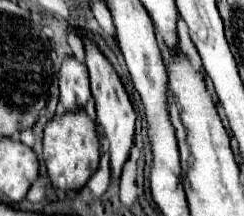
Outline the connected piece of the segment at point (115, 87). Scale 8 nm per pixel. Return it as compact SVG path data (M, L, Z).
M83 37L83 47L85 47L85 63L91 75L91 91L95 97L97 105L97 121L103 125L103 135L109 139L109 159L111 159L111 175L117 179L121 175L123 163L129 157L129 149L133 145L133 131L135 131L135 111L129 101L129 95L113 69L113 65L107 61L107 57L99 51L97 43L93 39Z

